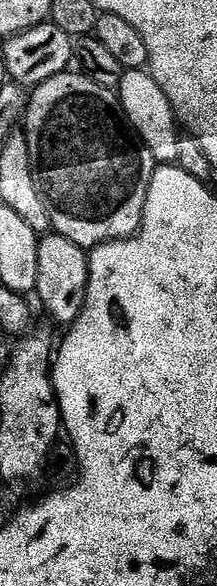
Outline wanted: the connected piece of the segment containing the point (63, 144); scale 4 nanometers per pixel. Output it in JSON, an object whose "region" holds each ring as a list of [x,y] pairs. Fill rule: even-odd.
{"region":[[[105,88],[105,94],[112,96],[103,96],[103,94],[93,94],[93,92],[73,92],[65,98],[61,98],[45,116],[39,128],[39,138],[37,138],[37,154],[31,156],[31,167],[35,170],[35,179],[39,185],[39,191],[47,202],[51,213],[51,222],[56,233],[71,239],[77,246],[90,250],[96,248],[98,244],[105,244],[108,240],[126,240],[129,236],[134,236],[139,227],[143,224],[143,211],[145,210],[145,198],[149,194],[149,182],[153,178],[157,167],[153,154],[146,148],[145,142],[139,137],[138,133],[127,124],[125,110],[119,104],[118,95],[113,94],[112,89]]]}

